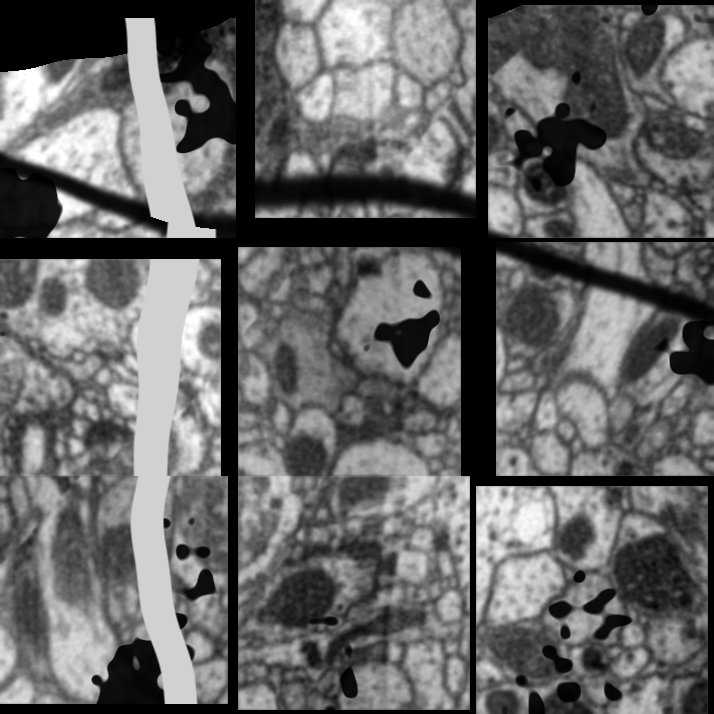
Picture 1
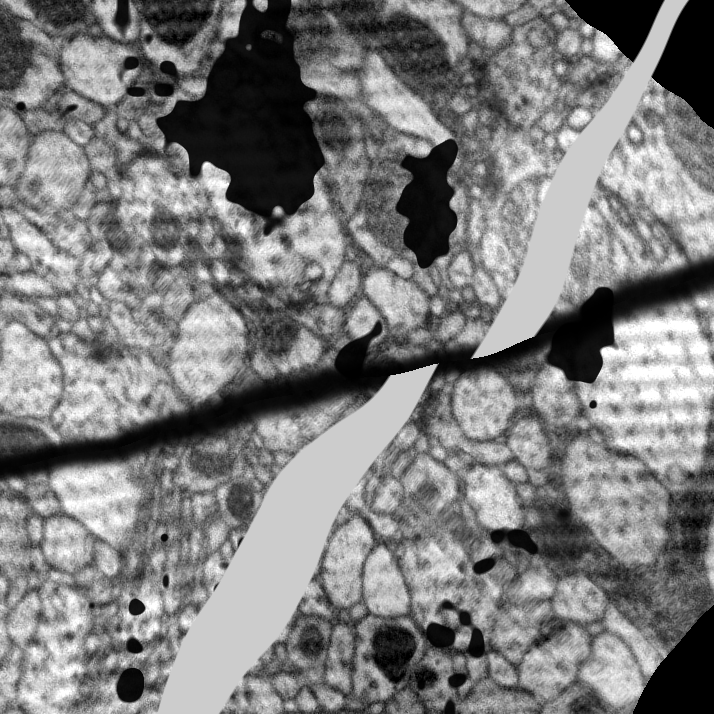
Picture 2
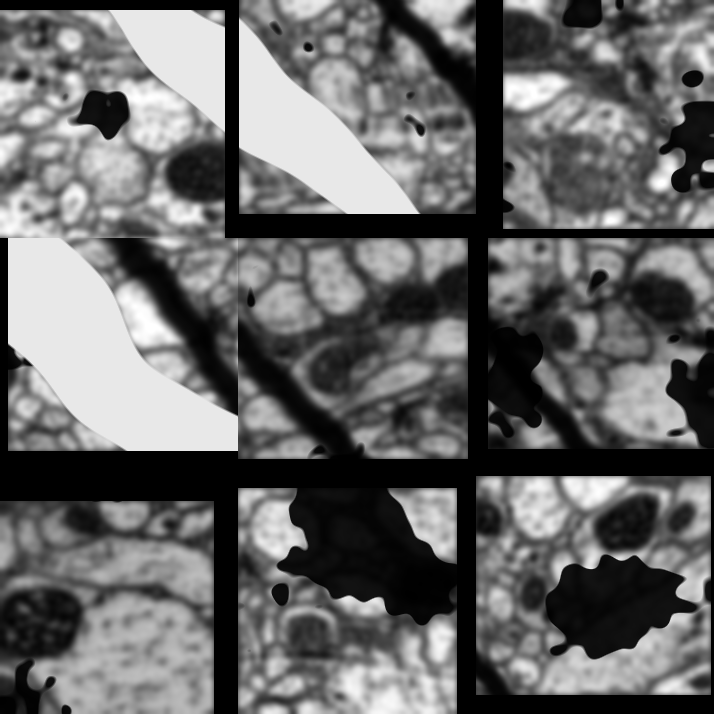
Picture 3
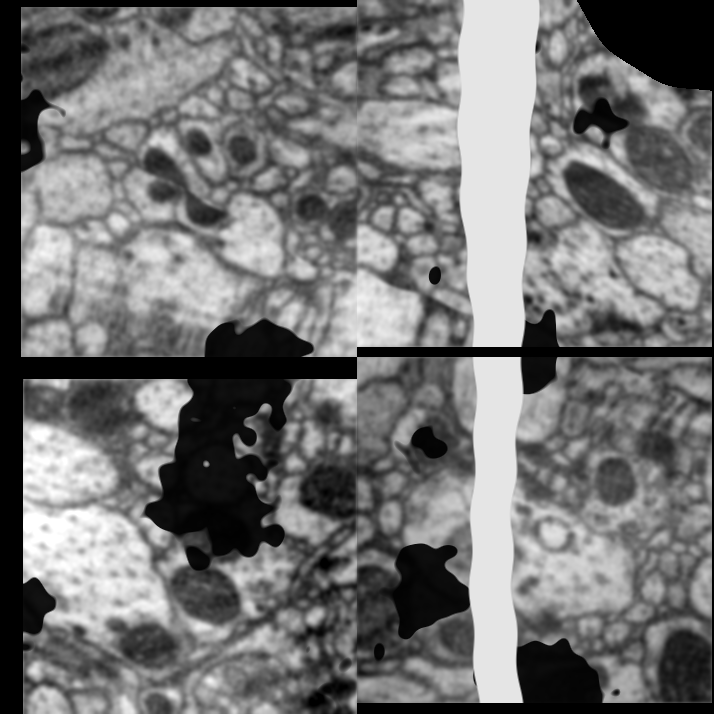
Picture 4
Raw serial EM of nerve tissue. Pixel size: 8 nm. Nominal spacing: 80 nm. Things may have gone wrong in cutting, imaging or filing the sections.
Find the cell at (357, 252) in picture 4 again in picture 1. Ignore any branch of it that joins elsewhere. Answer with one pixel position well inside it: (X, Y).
(452, 374)

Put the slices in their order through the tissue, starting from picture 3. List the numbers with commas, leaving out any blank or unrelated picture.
3, 2, 4, 1

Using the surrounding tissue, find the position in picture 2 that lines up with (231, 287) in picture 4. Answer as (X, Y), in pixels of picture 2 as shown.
(417, 562)

